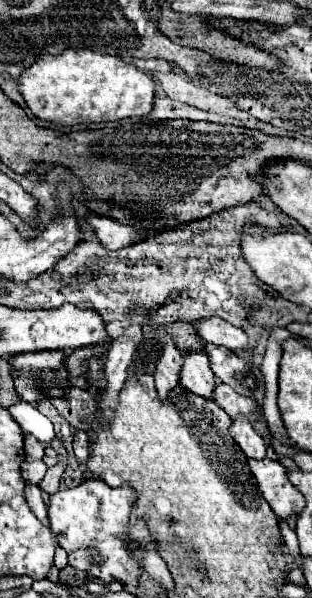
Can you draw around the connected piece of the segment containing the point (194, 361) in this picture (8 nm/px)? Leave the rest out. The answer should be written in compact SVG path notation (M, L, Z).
M184 353L184 367L180 375L180 383L186 391L200 395L204 399L214 399L216 377L210 369L206 353Z

